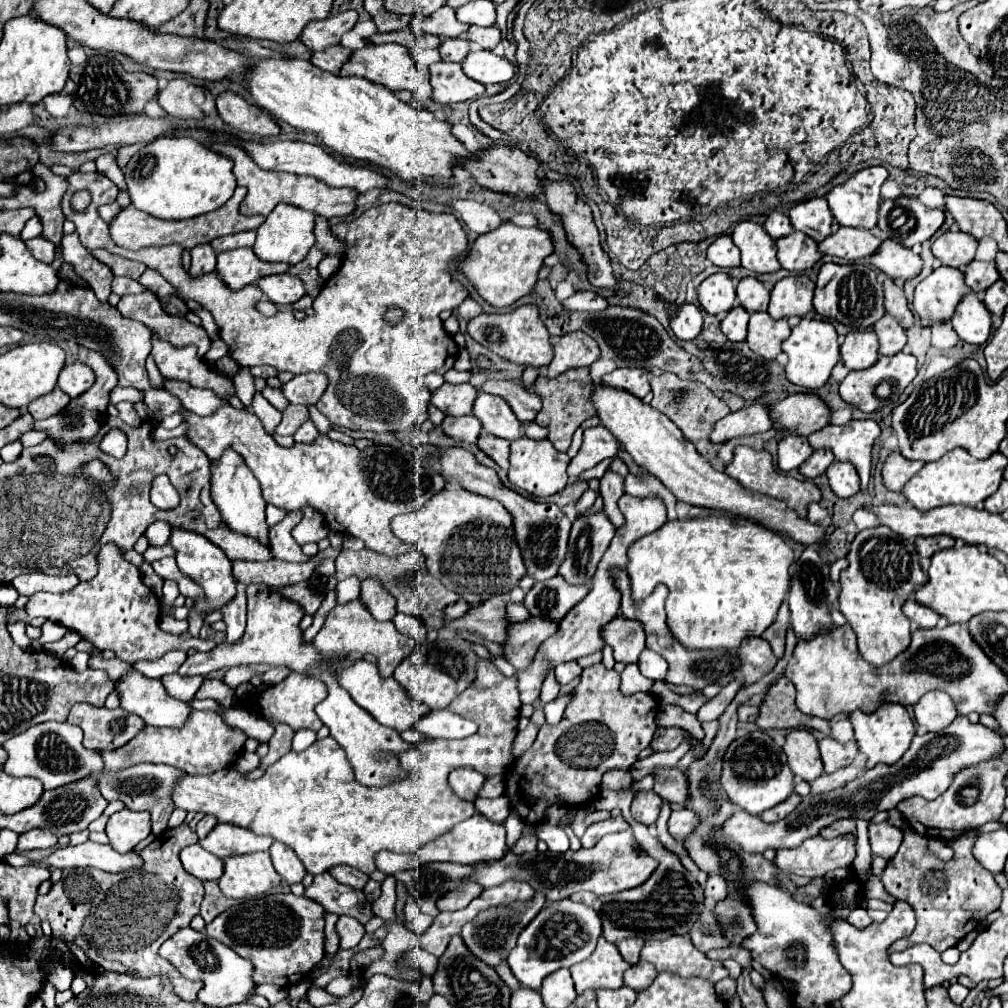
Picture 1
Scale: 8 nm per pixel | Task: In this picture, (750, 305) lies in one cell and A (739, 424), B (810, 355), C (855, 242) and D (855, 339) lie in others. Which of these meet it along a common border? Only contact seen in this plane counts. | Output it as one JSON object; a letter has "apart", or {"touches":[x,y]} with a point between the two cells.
{"A":"apart","B":"apart","C":"apart","D":"apart"}

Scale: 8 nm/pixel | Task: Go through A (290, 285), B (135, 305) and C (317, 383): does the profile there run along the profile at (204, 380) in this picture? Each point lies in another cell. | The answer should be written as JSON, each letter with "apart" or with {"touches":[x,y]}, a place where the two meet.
{"A":"apart","B":{"touches":[180,346]},"C":"apart"}

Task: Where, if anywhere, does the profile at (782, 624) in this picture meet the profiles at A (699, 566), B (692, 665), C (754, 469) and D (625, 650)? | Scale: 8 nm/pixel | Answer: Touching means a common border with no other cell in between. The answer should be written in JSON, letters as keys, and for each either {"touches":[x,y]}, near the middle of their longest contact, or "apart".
{"A":{"touches":[774,620]},"B":{"touches":[769,646]},"C":"apart","D":"apart"}

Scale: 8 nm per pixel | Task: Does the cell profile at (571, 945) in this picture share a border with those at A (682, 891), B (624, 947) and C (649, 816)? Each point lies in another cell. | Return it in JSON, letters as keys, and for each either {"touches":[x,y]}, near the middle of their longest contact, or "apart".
{"A":{"touches":[591,908]},"B":"apart","C":"apart"}

